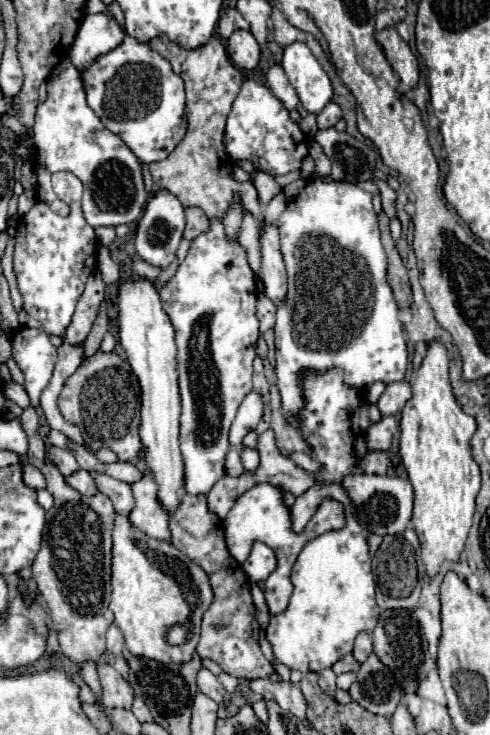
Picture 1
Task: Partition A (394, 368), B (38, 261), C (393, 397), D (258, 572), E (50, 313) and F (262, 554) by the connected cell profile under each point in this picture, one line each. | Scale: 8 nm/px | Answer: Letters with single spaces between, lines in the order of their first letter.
A
B E
C
D F

